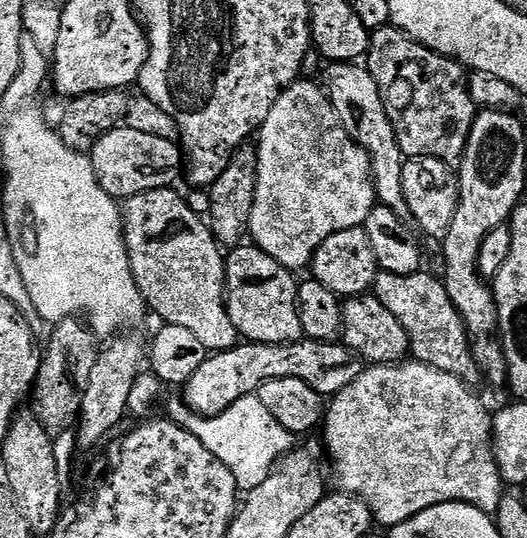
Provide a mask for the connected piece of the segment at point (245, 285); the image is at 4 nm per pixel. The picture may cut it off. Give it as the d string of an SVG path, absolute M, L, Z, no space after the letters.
M239 246L229 249L226 261L226 313L230 315L232 326L236 326L239 337L245 338L247 341L256 344L291 344L294 340L303 339L302 327L300 326L300 314L298 313L298 286L299 281L294 280L295 273L291 269L285 268L280 262L276 262L276 258L272 258L264 250L260 250L256 246Z

